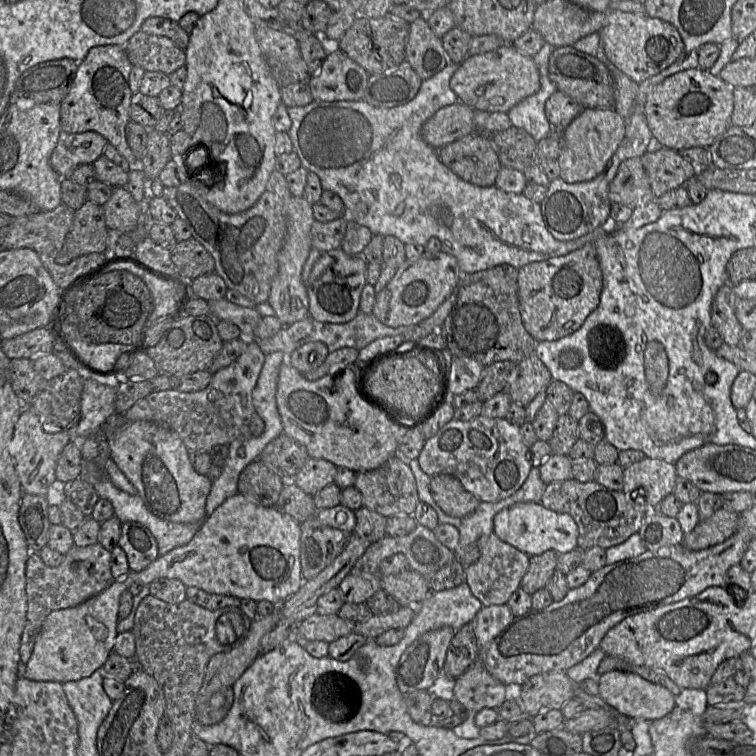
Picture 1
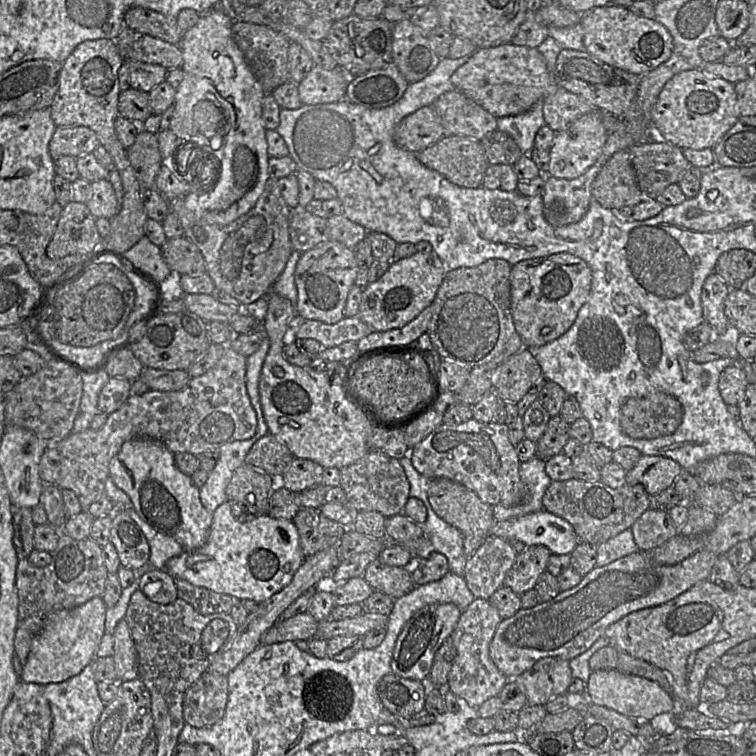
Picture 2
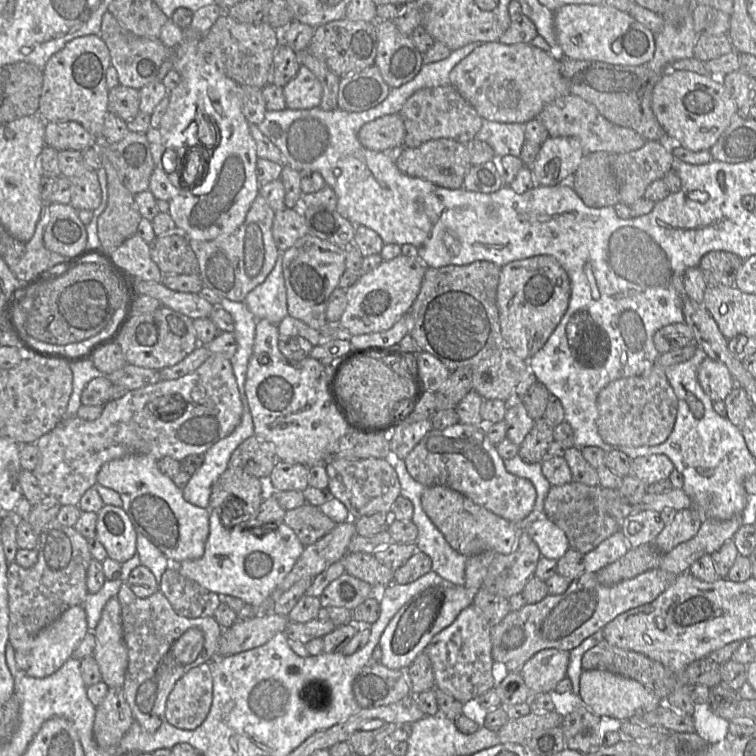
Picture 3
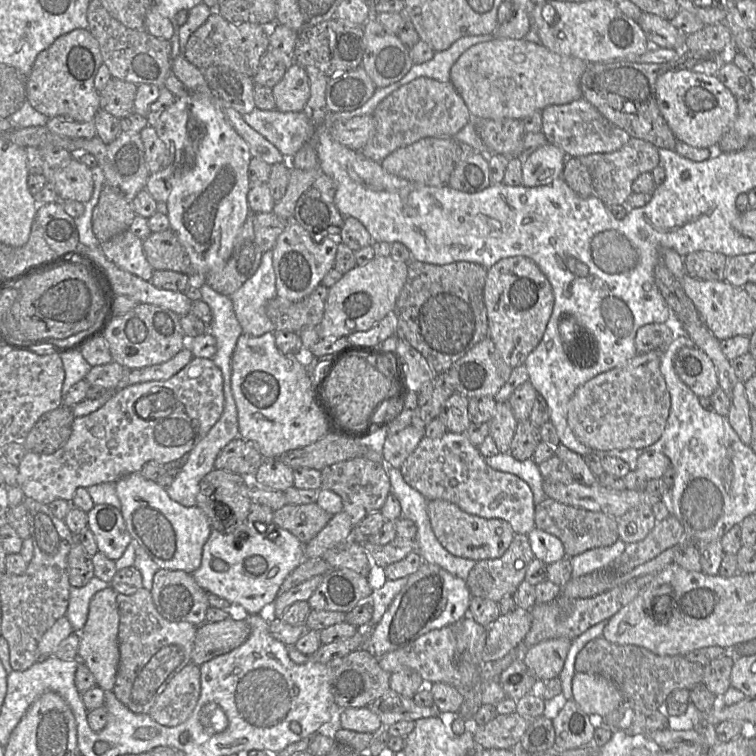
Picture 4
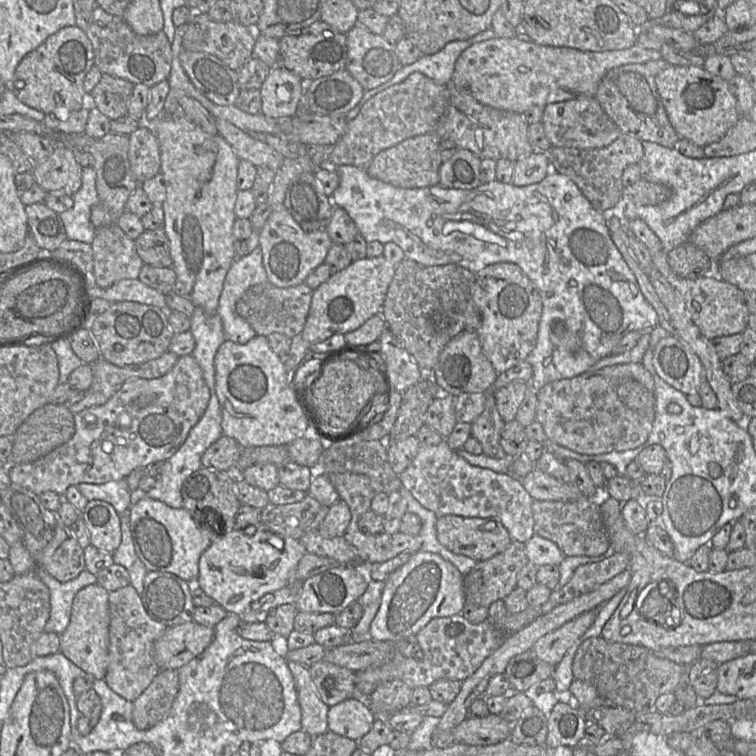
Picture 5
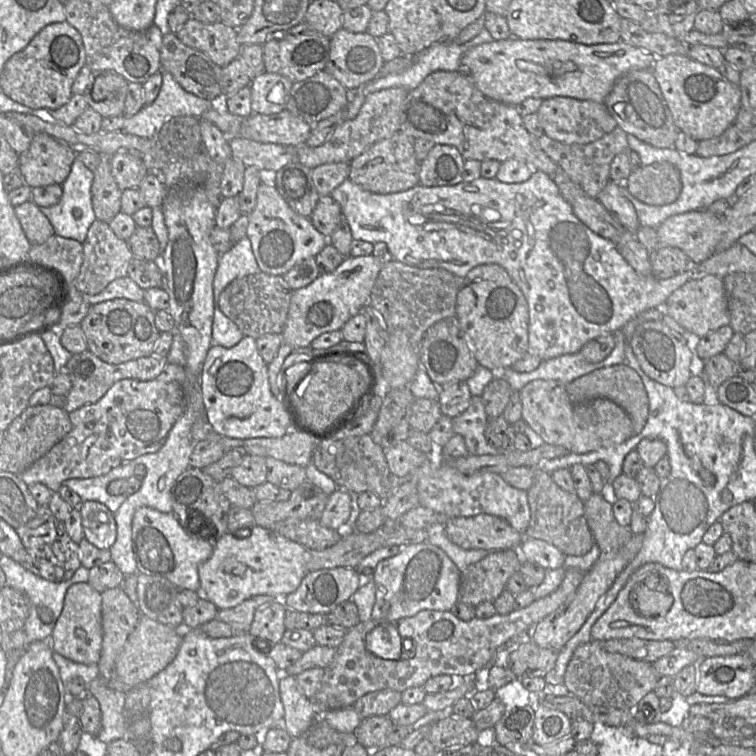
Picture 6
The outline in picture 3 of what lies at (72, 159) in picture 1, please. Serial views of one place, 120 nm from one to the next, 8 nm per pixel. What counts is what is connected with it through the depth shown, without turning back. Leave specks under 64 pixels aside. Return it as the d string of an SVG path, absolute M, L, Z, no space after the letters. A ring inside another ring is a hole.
M75 121L47 122L45 126L45 145L57 151L84 151L95 145L95 138Z

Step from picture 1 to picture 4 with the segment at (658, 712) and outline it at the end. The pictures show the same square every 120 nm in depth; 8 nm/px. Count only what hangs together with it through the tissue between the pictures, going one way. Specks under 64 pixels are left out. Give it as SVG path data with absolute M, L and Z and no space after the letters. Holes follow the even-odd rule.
M575 673L572 678L572 694L573 700L585 713L601 717L624 701L613 682L595 674Z

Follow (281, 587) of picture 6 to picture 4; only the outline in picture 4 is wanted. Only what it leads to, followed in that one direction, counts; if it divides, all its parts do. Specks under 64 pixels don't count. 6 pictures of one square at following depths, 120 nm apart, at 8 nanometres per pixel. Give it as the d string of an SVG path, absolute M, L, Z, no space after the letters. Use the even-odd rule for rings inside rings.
M245 520L237 526L246 533L222 532L211 527L211 534L203 547L200 567L192 573L196 583L207 593L220 596L231 605L239 605L250 614L260 613L268 604L273 603L286 577L304 559L306 544L289 531L276 526L266 525L264 532L258 532L254 523Z

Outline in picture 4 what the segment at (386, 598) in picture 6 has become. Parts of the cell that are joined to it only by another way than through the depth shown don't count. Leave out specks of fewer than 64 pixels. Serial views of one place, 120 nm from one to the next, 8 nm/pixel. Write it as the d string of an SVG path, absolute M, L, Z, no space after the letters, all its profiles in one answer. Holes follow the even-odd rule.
M423 562L415 573L408 576L405 586L373 627L369 638L369 652L379 657L406 647L430 631L451 626L468 615L471 598L465 580L435 564Z

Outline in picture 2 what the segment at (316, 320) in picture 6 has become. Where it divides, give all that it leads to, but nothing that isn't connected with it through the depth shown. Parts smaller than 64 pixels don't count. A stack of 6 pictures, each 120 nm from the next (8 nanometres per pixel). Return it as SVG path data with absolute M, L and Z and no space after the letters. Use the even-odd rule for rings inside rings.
M416 252L401 260L391 261L388 270L364 288L356 316L373 331L401 328L432 304L446 272L442 260L435 252Z

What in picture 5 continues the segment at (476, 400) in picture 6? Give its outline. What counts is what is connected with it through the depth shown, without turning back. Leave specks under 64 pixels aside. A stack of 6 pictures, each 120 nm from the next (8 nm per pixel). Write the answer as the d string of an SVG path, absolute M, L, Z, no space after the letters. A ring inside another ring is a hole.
M488 393L483 412L471 423L471 436L481 444L482 454L495 459L501 459L507 455L500 445L500 433L504 424L497 410L494 394Z

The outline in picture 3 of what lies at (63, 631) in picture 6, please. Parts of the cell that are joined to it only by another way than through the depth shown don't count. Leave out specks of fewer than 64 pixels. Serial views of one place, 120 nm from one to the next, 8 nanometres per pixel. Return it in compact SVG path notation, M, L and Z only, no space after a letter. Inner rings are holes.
M117 596L106 602L100 620L92 632L95 637L92 656L99 666L101 681L109 688L122 687L128 666L128 653Z

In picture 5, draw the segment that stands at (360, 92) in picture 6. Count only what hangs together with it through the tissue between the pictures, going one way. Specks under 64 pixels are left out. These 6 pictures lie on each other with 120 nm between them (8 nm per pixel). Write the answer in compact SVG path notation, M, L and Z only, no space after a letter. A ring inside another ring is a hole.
M491 28L486 29L467 40L455 40L448 42L438 52L434 54L422 55L414 63L401 66L390 80L373 89L366 90L356 106L345 115L346 119L350 120L356 118L363 105L371 97L391 87L392 85L403 81L407 76L414 72L422 73L437 84L448 84L453 74L455 62L461 52L474 43L495 37L497 37L497 35Z

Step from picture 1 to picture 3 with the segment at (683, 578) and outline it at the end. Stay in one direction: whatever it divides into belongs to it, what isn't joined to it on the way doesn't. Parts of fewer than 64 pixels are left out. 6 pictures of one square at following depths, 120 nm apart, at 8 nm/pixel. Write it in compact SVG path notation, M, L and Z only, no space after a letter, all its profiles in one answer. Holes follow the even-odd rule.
M656 568L613 586L604 586L598 582L596 573L584 572L570 583L564 593L548 594L540 602L525 604L521 609L511 611L500 623L493 626L491 628L493 661L502 663L508 672L520 672L523 665L543 649L571 651L620 614L655 600L677 576ZM514 626L524 630L525 640L518 648L506 649L502 645L502 636Z

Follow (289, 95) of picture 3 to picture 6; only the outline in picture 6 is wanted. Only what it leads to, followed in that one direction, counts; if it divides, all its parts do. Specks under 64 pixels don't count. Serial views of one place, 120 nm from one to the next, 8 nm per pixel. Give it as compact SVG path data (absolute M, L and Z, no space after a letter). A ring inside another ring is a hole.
M263 72L250 85L253 113L276 114L286 109L292 82L282 75Z

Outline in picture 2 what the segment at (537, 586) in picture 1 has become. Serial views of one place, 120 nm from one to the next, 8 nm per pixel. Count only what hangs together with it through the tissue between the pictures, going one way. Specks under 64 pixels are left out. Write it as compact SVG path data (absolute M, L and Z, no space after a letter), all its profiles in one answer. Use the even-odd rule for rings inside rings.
M543 545L524 546L507 572L503 586L519 596L534 588L539 576L546 571L551 551Z

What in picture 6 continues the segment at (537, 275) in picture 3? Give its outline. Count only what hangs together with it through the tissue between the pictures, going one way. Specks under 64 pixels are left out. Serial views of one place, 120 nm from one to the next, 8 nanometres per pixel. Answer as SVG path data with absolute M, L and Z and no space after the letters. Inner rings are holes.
M482 264L468 272L457 295L455 319L478 365L488 368L494 375L499 370L511 367L528 353L528 304L520 288L500 265Z

